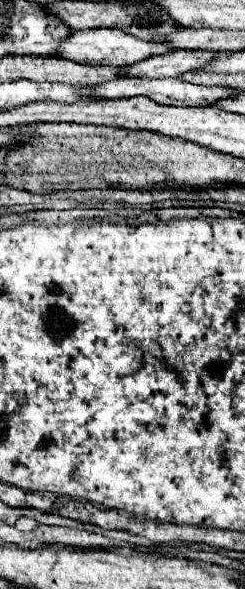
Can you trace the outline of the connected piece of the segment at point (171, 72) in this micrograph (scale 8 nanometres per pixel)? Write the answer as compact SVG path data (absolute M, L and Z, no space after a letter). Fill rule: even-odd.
M176 51L164 57L144 59L136 65L124 67L124 77L140 77L140 79L160 79L160 77L180 77L188 71L194 71L204 63L204 59L212 59L210 51Z

